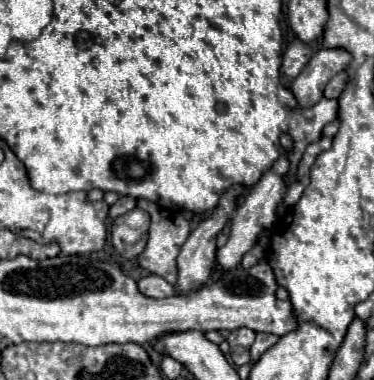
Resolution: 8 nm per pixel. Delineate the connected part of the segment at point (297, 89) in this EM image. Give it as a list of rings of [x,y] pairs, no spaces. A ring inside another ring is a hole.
[[[319,49],[299,77],[291,83],[291,91],[301,107],[311,107],[323,97],[323,89],[333,75],[347,69],[351,63],[351,53],[337,49]]]

